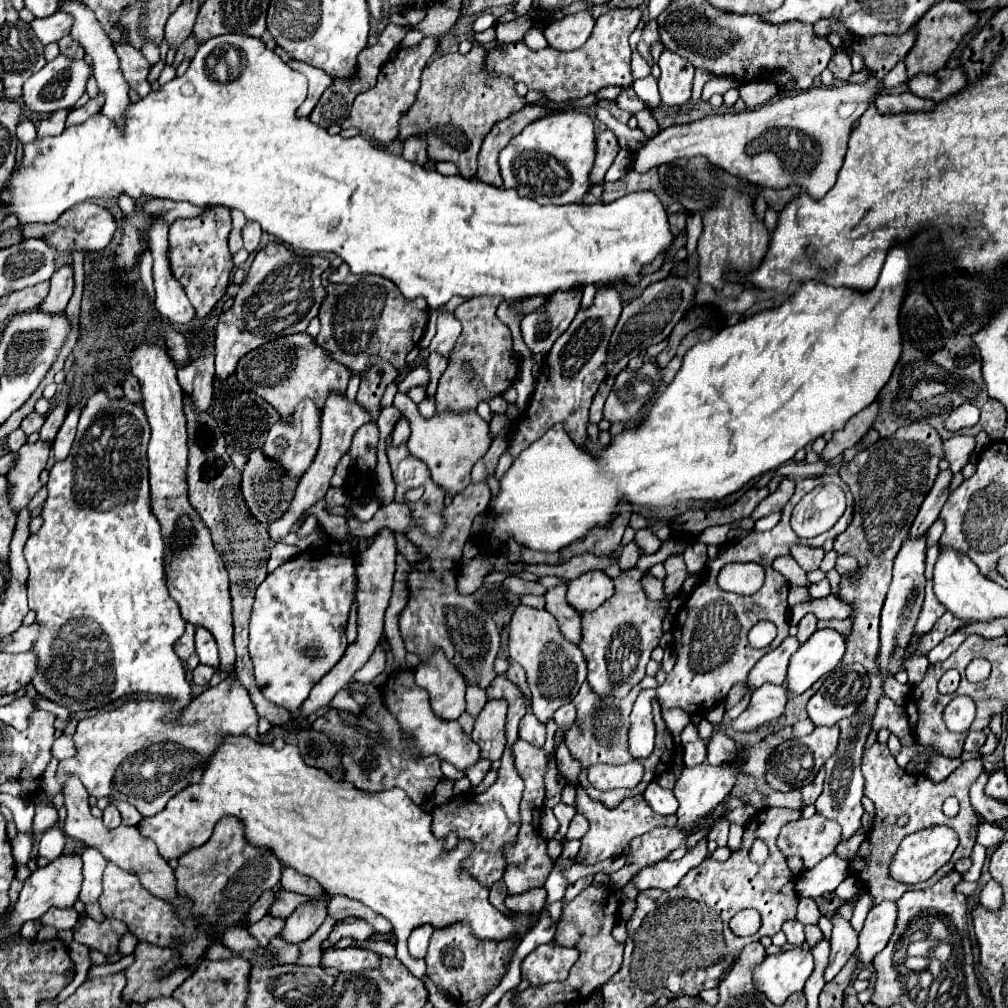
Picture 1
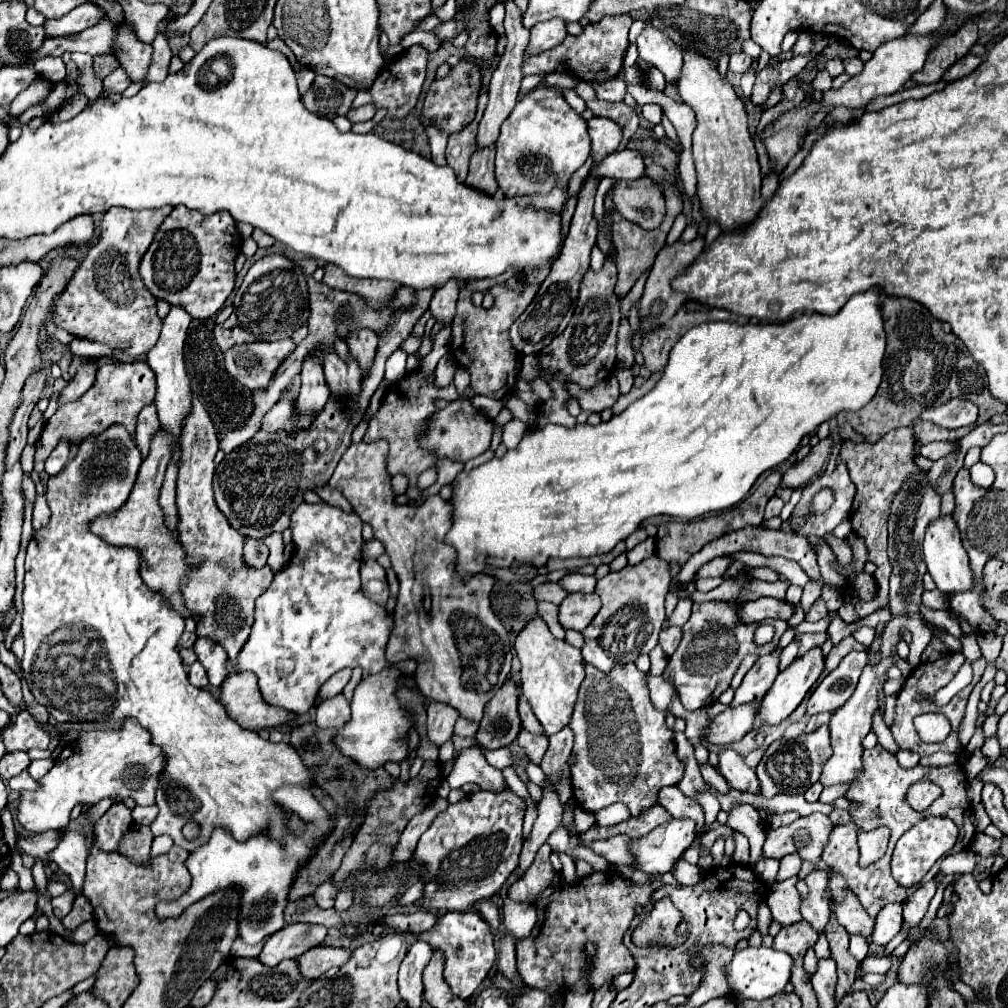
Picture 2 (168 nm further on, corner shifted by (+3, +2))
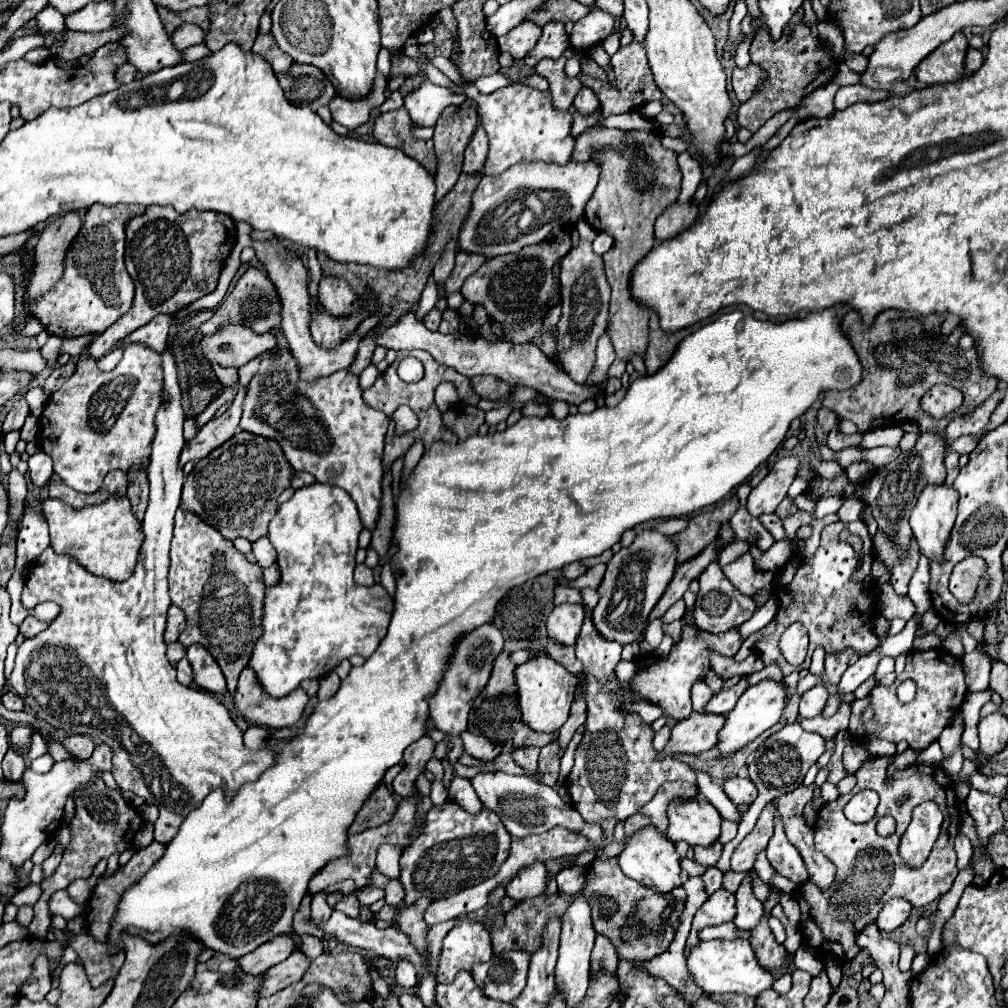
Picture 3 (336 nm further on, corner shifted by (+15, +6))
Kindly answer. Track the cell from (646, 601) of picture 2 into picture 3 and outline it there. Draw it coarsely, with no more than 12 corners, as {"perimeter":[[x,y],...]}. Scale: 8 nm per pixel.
{"perimeter":[[666,535],[614,553],[592,623],[606,641],[642,639],[676,567]]}

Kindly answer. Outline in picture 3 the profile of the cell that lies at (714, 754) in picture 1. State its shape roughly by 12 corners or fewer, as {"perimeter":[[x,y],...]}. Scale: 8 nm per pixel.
{"perimeter":[[730,777],[724,793],[732,803],[752,803],[758,795],[750,779]]}

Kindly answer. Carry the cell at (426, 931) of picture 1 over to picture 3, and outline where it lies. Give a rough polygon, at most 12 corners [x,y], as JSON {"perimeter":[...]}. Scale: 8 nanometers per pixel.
{"perimeter":[[398,959],[394,983],[410,989],[416,985],[416,967]]}

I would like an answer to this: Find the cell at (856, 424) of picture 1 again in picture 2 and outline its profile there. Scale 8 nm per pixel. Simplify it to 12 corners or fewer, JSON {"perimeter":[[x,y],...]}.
{"perimeter":[[832,439],[788,469],[780,487],[806,487],[824,467]]}

